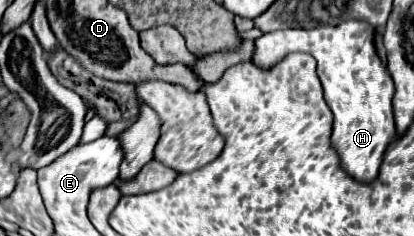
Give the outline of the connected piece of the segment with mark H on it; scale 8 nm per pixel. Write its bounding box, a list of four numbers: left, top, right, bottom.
[252,20,398,182]

